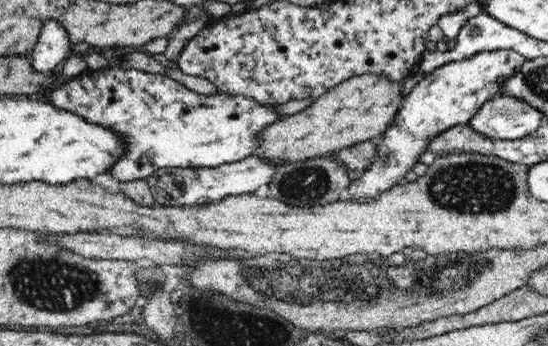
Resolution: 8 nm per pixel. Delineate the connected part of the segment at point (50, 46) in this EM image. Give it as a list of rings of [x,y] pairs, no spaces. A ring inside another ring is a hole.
[[[55,20],[44,23],[38,45],[29,54],[33,69],[47,73],[56,69],[71,53],[67,30]]]

